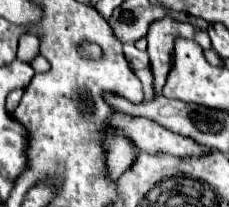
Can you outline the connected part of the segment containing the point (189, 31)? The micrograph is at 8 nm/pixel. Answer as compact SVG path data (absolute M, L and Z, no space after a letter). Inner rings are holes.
M165 19L165 21L157 21L149 27L147 33L147 53L149 53L149 61L151 61L151 73L155 79L155 89L157 95L161 95L161 89L165 85L167 73L171 69L171 59L173 59L173 41L175 37L185 37L185 39L193 39L197 41L203 49L211 49L211 41L205 29L199 29L191 23L179 23L173 19Z

